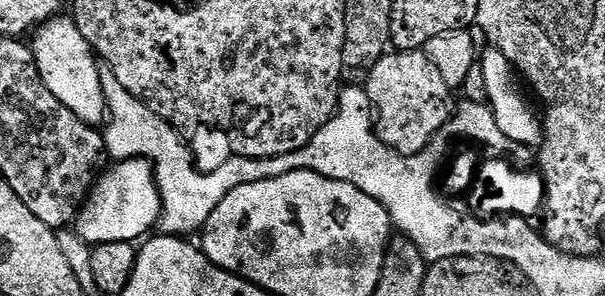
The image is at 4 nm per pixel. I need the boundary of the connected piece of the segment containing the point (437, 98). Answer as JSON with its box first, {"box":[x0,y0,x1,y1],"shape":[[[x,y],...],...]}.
{"box":[365,50,453,158],"shape":[[[422,50],[385,53],[369,72],[365,81],[365,89],[371,101],[376,134],[390,150],[396,150],[404,158],[412,158],[415,154],[423,153],[423,149],[431,143],[438,130],[451,120],[453,88],[445,84],[441,72],[437,72],[437,64],[433,64],[433,60],[429,60],[429,56]]]}

